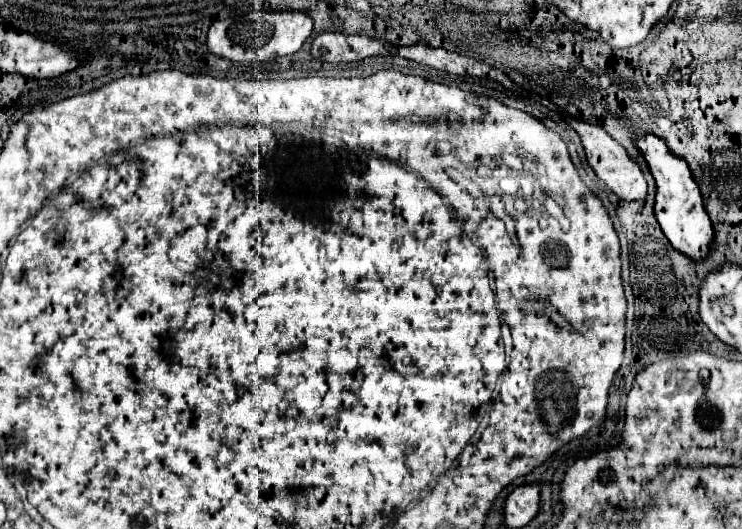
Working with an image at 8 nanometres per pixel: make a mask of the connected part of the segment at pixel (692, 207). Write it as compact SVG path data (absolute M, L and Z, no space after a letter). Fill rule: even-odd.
M645 134L645 136L637 138L635 144L643 152L645 160L649 162L651 174L655 176L655 182L657 182L655 216L659 220L659 226L661 226L663 234L667 236L667 240L671 242L671 246L675 250L687 254L691 260L705 260L711 252L715 232L713 232L713 224L707 216L707 210L703 206L699 186L693 180L687 162L681 160L681 158L675 158L669 152L667 144L663 144L663 140L659 140L653 134Z

